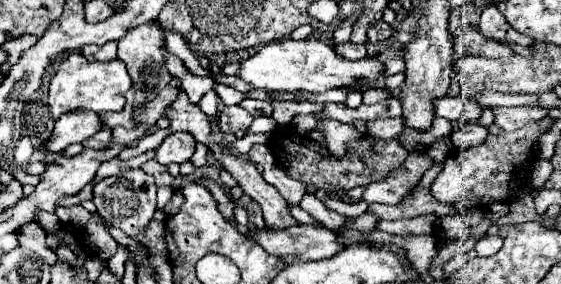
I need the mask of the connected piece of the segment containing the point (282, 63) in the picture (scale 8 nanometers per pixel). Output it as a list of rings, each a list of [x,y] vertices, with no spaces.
[[[284,38],[278,42],[272,42],[258,50],[254,56],[240,62],[238,76],[252,84],[254,88],[262,90],[308,90],[308,92],[324,92],[336,86],[348,86],[352,82],[370,84],[380,78],[380,62],[376,58],[362,58],[362,60],[346,60],[340,54],[336,54],[328,44],[306,38],[306,40],[292,40]]]

